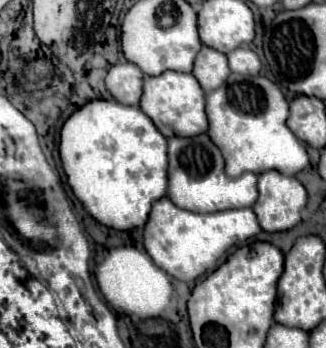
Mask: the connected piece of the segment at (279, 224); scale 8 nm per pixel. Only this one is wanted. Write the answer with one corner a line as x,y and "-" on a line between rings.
277,170
259,174
259,198
253,212
265,232
283,232
297,226
305,204
307,190
295,176
283,176

